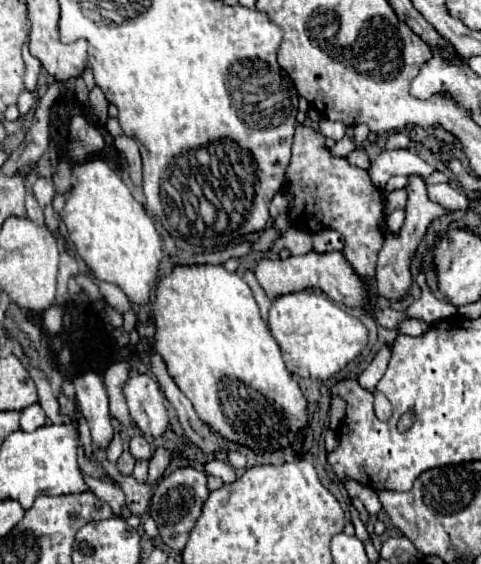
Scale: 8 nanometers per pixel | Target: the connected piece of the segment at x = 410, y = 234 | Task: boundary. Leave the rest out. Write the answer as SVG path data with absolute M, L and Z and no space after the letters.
M417 175L409 177L409 183L407 183L405 189L409 193L409 201L407 201L407 207L405 207L405 213L407 213L405 223L403 223L403 227L397 235L391 235L391 233L385 235L385 243L383 243L383 249L379 251L379 263L377 263L377 287L379 287L381 297L385 297L389 301L399 301L399 299L403 299L411 293L411 283L413 283L411 263L413 263L413 257L419 251L419 245L421 245L423 237L427 235L427 229L429 229L431 221L435 217L441 217L443 213L447 213L445 207L429 201L427 187L421 181L421 177L417 177Z

